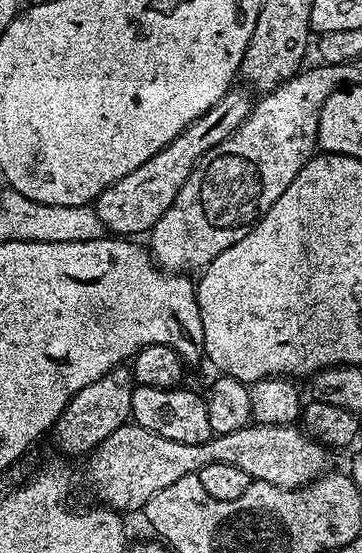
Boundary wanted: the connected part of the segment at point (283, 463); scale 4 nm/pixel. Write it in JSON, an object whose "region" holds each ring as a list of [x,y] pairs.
{"region":[[[129,424],[118,428],[118,432],[110,432],[106,440],[92,451],[88,462],[88,486],[92,494],[97,498],[97,503],[103,504],[107,509],[117,512],[124,510],[143,511],[144,505],[150,500],[150,496],[158,496],[162,488],[170,488],[170,484],[178,484],[182,476],[197,474],[206,464],[221,462],[222,464],[234,464],[234,468],[242,468],[257,482],[269,482],[282,488],[296,490],[299,486],[307,486],[309,482],[315,482],[321,474],[329,469],[329,451],[321,446],[316,439],[305,434],[299,425],[275,426],[274,424],[249,424],[238,428],[238,432],[226,432],[217,434],[208,442],[202,444],[178,444],[178,440],[166,440],[166,436],[158,436],[158,432],[150,432],[150,428],[142,428],[135,424]]]}

